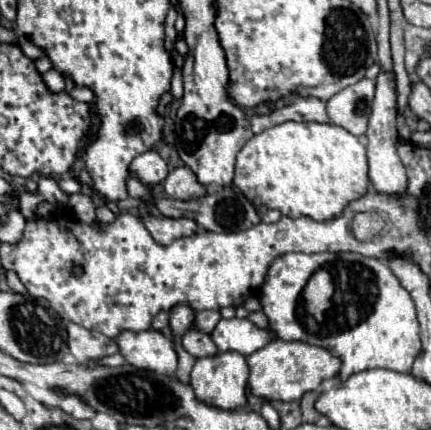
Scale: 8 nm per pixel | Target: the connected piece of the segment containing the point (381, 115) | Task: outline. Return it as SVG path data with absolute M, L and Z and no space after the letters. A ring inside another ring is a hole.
M381 72L377 76L377 92L375 92L375 102L373 102L373 112L369 118L369 128L367 128L367 158L369 158L369 178L373 184L373 190L377 194L387 194L387 196L397 196L407 190L407 176L405 176L405 166L401 164L401 158L397 156L397 128L395 128L395 82L393 74Z

